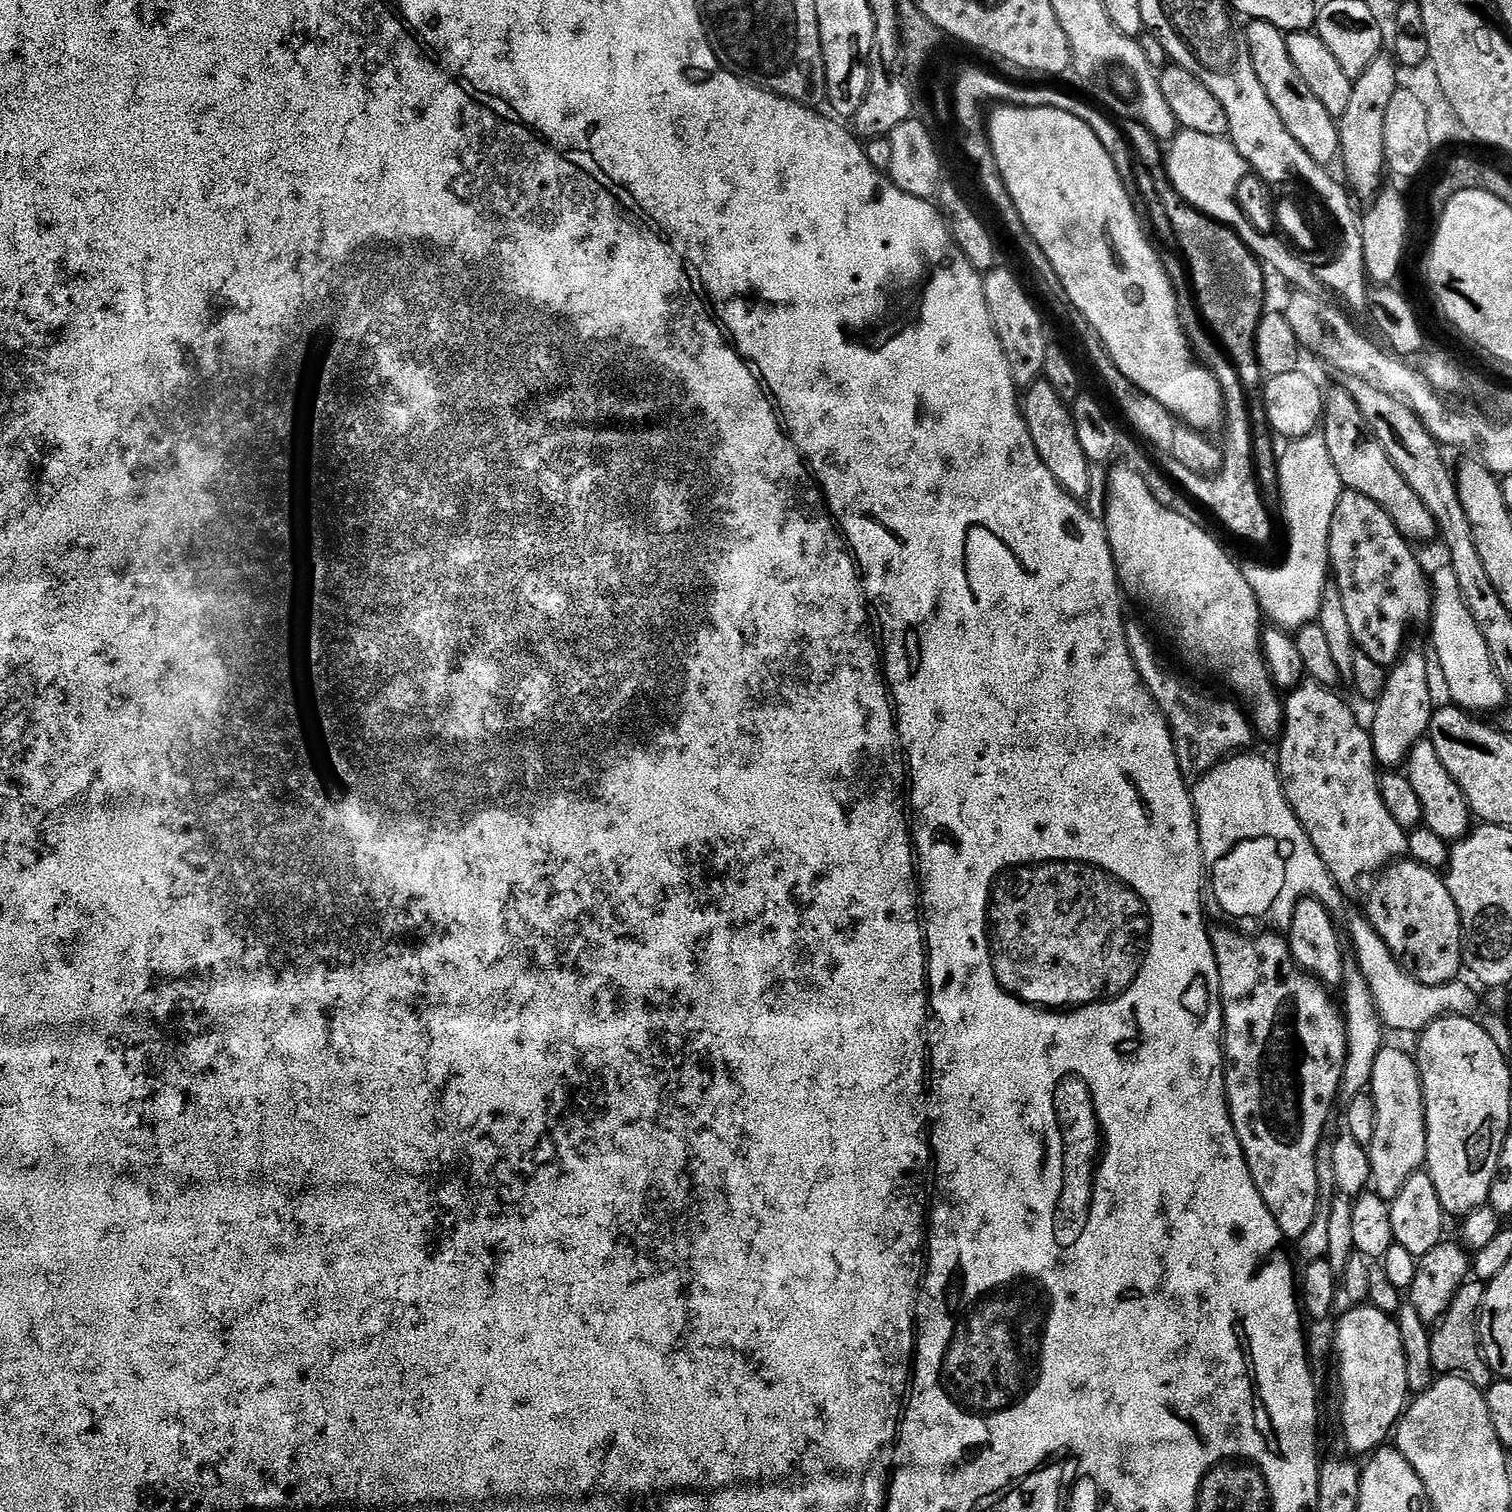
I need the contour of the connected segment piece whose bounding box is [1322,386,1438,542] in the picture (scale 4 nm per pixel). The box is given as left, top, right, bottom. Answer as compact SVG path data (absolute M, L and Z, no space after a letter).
M1345 387L1327 389L1322 431L1325 434L1330 461L1333 462L1338 477L1347 491L1366 494L1366 498L1378 502L1378 506L1382 506L1384 513L1394 521L1405 540L1417 542L1416 540L1437 539L1434 518L1426 510L1418 494L1410 490L1406 478L1398 474L1394 462L1390 462L1386 450L1382 450L1382 446L1376 441L1376 436L1368 428L1366 418L1362 418L1358 410L1358 404Z

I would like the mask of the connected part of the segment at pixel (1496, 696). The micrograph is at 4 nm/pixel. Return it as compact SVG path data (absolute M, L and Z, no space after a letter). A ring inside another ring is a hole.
M1443 566L1430 576L1430 621L1432 620L1432 648L1444 675L1444 684L1452 695L1451 703L1457 708L1472 714L1492 712L1495 708L1505 707L1506 693L1504 684L1496 672L1486 638L1478 630L1478 622L1470 614L1458 590L1458 577L1450 566Z

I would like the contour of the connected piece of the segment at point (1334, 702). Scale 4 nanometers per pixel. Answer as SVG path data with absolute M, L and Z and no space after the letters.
M1306 680L1299 688L1292 690L1283 701L1284 731L1279 737L1280 760L1278 771L1284 783L1284 793L1292 813L1300 819L1300 824L1310 833L1310 842L1330 870L1337 884L1347 886L1363 876L1371 877L1399 861L1408 852L1408 836L1396 827L1380 794L1378 763L1372 749L1369 729L1356 721L1352 708L1336 696L1331 689L1317 682Z

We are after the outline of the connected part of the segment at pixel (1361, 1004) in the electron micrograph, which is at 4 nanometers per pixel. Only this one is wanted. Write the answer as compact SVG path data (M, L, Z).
M1345 957L1343 964L1344 1002L1342 1015L1346 1023L1346 1058L1339 1095L1343 1103L1349 1103L1357 1095L1363 1093L1370 1085L1374 1062L1384 1047L1384 1025L1375 1010L1367 982L1360 972L1355 957Z

